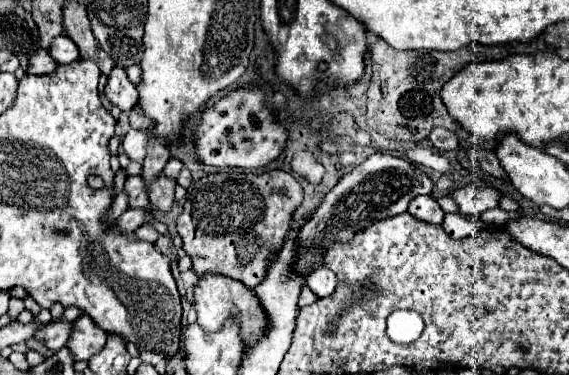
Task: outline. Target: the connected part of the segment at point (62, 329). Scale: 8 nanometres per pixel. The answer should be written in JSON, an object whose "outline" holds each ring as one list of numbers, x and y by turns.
{"outline":[[51,322,35,334,37,340,41,340,47,348,55,352,69,342,69,336,71,336,71,322]]}

